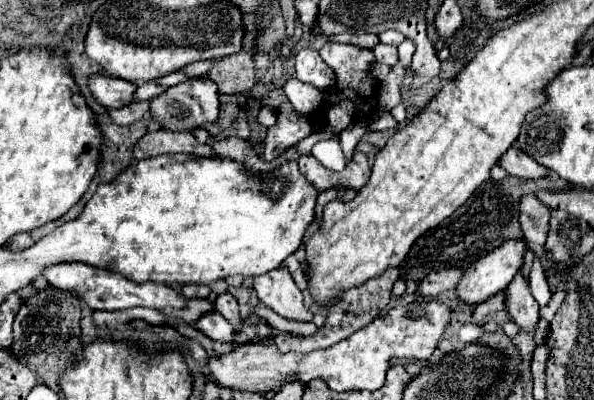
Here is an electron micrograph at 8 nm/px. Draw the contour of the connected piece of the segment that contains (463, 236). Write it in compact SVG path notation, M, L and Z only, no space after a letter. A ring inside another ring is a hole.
M515 177L493 181L489 179L485 185L473 193L465 205L461 205L449 219L449 223L443 223L425 235L421 235L409 255L407 255L407 265L401 269L401 279L409 277L413 281L421 281L425 275L437 269L469 269L473 261L479 261L485 253L493 251L497 245L501 245L509 237L521 237L521 225L519 225L519 201L527 193L535 191L563 191L571 189L573 185L563 181L563 179L541 179L541 181L521 181Z

